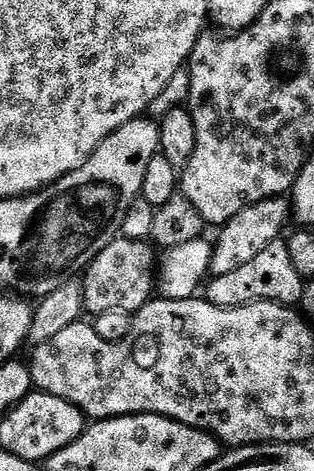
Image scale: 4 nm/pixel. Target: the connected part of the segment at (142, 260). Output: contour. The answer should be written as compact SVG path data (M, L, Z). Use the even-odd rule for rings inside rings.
M117 236L88 265L82 275L84 309L95 316L106 312L126 312L133 315L152 301L157 285L158 250L151 241L130 240Z

